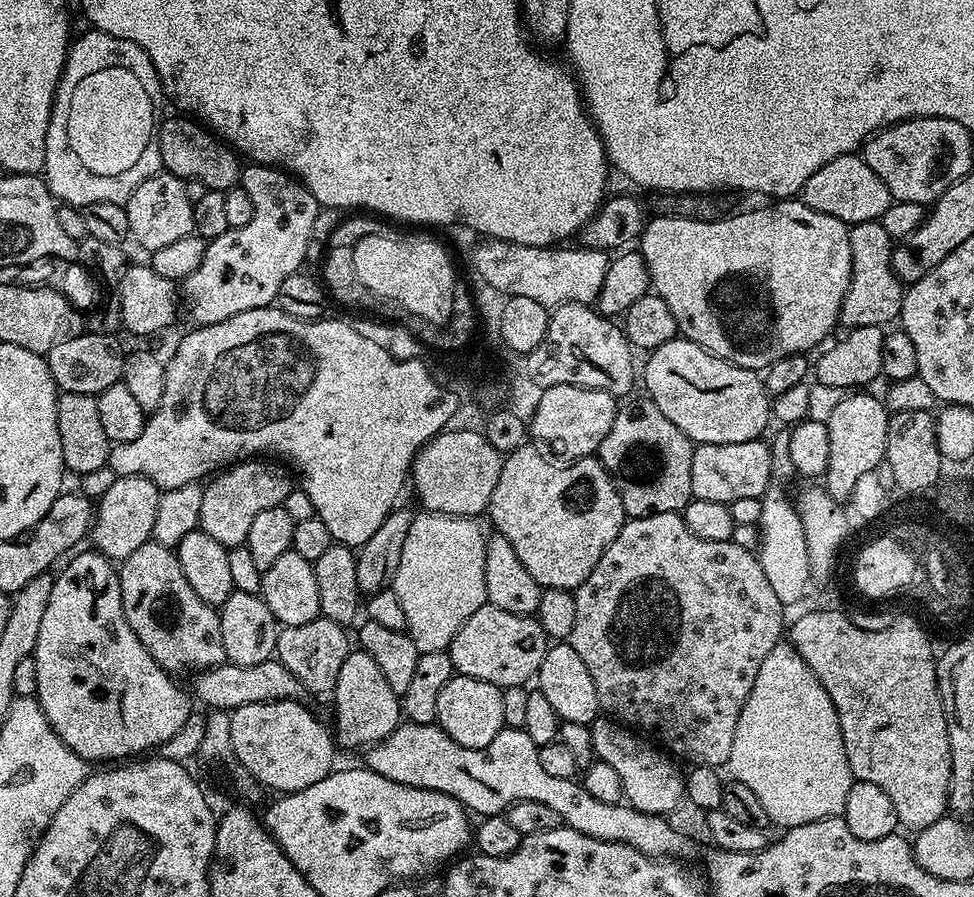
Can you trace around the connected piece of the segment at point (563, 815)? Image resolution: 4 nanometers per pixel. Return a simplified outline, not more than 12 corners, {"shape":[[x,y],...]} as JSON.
{"shape":[[401,722],[363,753],[390,782],[480,818],[543,802],[567,827],[679,857],[665,817],[553,778],[523,728],[467,748]]}

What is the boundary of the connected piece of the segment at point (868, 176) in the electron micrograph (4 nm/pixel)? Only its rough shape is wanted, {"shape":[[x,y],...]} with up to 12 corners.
{"shape":[[860,154],[810,174],[806,206],[849,226],[894,202]]}

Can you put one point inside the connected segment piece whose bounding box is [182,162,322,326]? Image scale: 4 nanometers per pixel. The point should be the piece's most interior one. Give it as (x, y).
(243, 269)

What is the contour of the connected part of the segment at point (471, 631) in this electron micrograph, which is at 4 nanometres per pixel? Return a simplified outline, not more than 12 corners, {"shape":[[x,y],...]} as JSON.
{"shape":[[486,603],[454,634],[459,675],[527,685],[550,641],[540,621]]}

